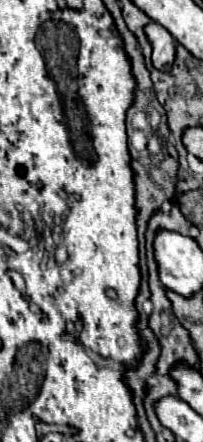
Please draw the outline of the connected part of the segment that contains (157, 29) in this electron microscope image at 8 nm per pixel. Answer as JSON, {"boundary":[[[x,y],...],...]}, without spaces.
{"boundary":[[[158,23],[146,25],[146,35],[152,43],[152,63],[160,71],[170,71],[176,59],[176,39]]]}

